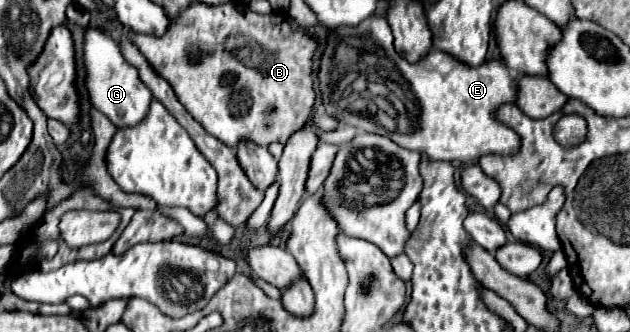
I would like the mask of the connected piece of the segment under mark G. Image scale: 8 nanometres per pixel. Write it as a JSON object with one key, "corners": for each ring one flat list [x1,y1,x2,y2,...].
{"corners":[[87,27,83,35,83,63,85,63,85,89,89,101,95,109,105,113,115,127,131,127,137,125,151,103,151,91,141,83,137,69,129,65,119,49,119,45,105,35,101,29]]}

